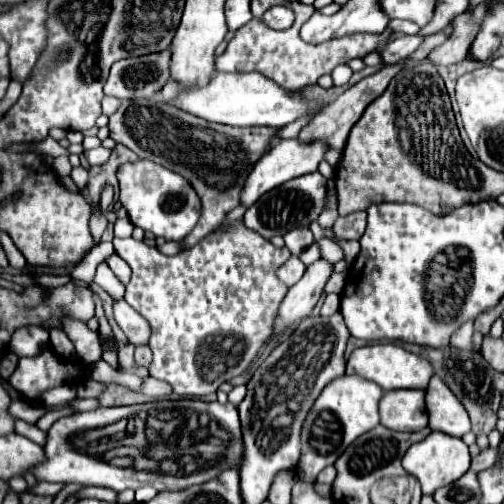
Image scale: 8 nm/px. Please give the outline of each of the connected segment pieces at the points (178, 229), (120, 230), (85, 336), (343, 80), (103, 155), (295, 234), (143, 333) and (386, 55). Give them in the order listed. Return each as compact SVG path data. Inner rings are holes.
M140 159L120 165L116 177L120 183L120 203L136 227L152 231L156 237L164 237L166 241L180 241L198 223L200 199L182 175L160 167L154 161Z
M122 217L114 223L114 235L118 235L118 237L130 237L132 229L134 229L134 225L126 217Z
M66 319L66 323L62 323L62 329L68 335L68 339L74 343L78 359L82 363L92 365L102 357L98 333L90 331L86 323L78 323L78 319Z
M338 65L334 71L332 71L332 79L334 79L334 85L346 85L352 77L352 69L348 65Z
M96 147L96 149L90 149L90 151L86 151L84 155L86 155L86 159L88 159L88 163L90 165L102 165L102 163L106 163L108 159L110 159L110 149L106 149L106 147Z
M292 229L284 235L284 241L286 241L286 247L290 249L292 255L300 255L304 249L308 249L312 243L314 243L314 237L312 237L312 231L310 229Z
M124 299L114 303L114 317L116 317L118 325L122 327L122 331L128 335L130 343L134 343L134 345L138 345L138 343L148 345L150 335L152 335L150 325Z
M404 35L404 37L398 37L390 43L386 43L386 47L382 51L384 63L392 65L392 63L400 63L400 61L408 59L422 41L424 41L422 35Z

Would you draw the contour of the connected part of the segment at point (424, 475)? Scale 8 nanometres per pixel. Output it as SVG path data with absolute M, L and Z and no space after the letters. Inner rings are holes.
M432 431L426 439L414 443L406 451L406 455L402 459L402 467L420 481L424 495L434 495L436 489L454 483L456 479L460 479L468 471L468 467L470 467L468 445L458 437L450 437L446 433Z

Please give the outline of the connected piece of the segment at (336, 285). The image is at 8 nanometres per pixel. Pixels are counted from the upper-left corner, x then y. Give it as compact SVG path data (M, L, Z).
M333 273L324 287L324 292L329 293L341 293L346 279L343 273Z

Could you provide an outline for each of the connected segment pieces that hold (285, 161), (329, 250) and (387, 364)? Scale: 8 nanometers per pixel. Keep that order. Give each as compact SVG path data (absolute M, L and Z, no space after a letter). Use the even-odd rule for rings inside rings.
M280 139L274 147L270 147L270 151L266 151L262 155L262 159L254 165L252 173L248 175L246 179L246 185L242 189L242 195L240 195L240 203L250 207L258 201L260 195L268 193L270 189L294 179L294 177L300 177L300 175L306 175L306 173L312 173L314 169L318 169L318 163L322 161L324 153L328 151L326 143L302 143L300 139Z
M322 239L322 241L318 241L318 243L320 243L320 247L322 247L322 257L328 259L330 263L336 263L336 261L344 259L344 251L342 251L342 247L336 245L334 241L330 241L330 239Z
M378 343L354 349L346 363L346 373L366 377L368 381L378 383L384 391L392 391L392 389L426 389L430 377L434 375L434 369L430 361L420 355L408 353L394 343Z

